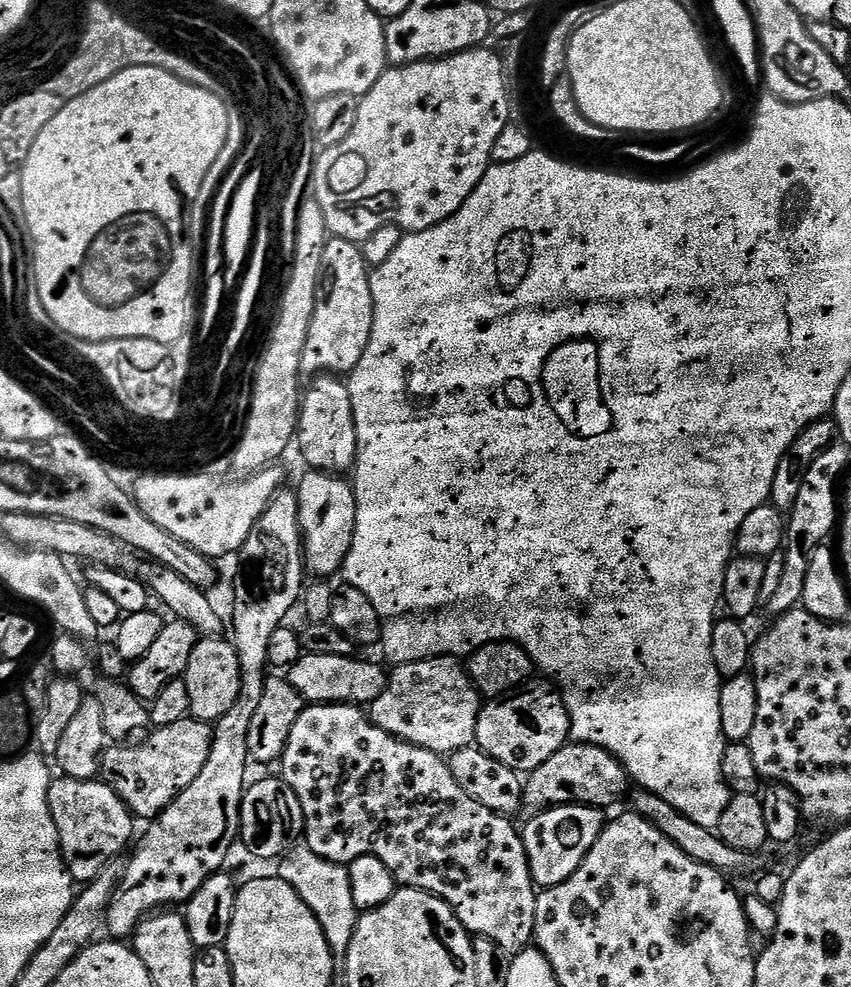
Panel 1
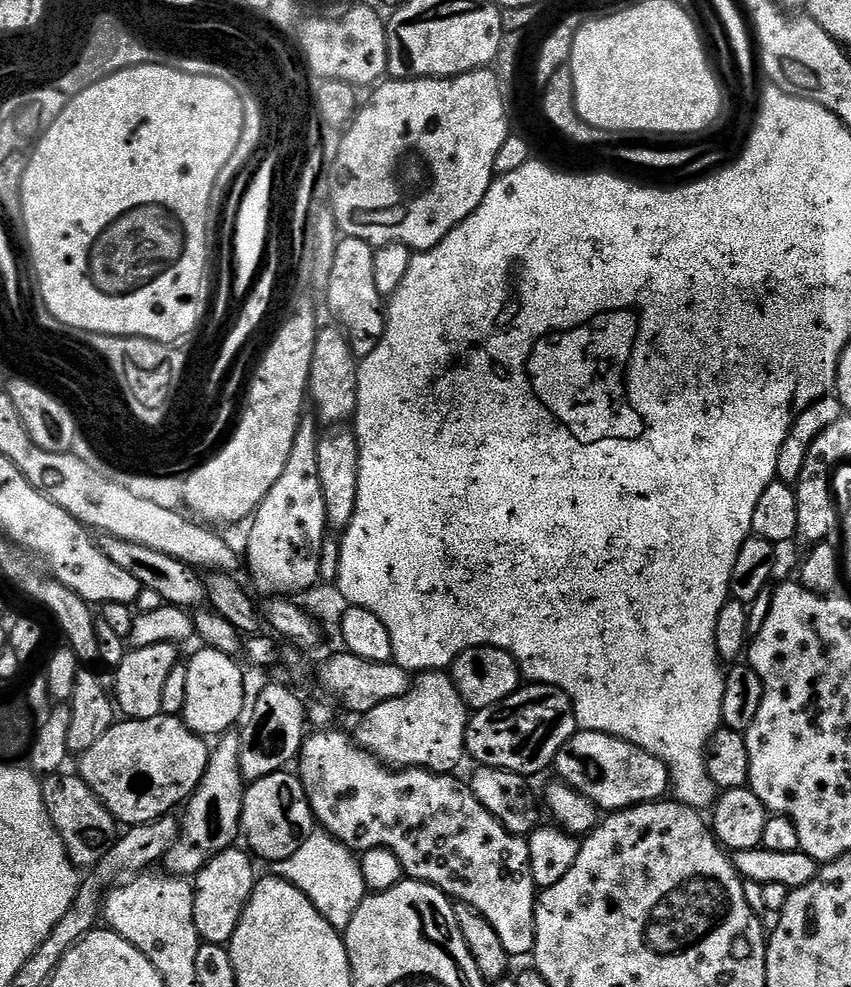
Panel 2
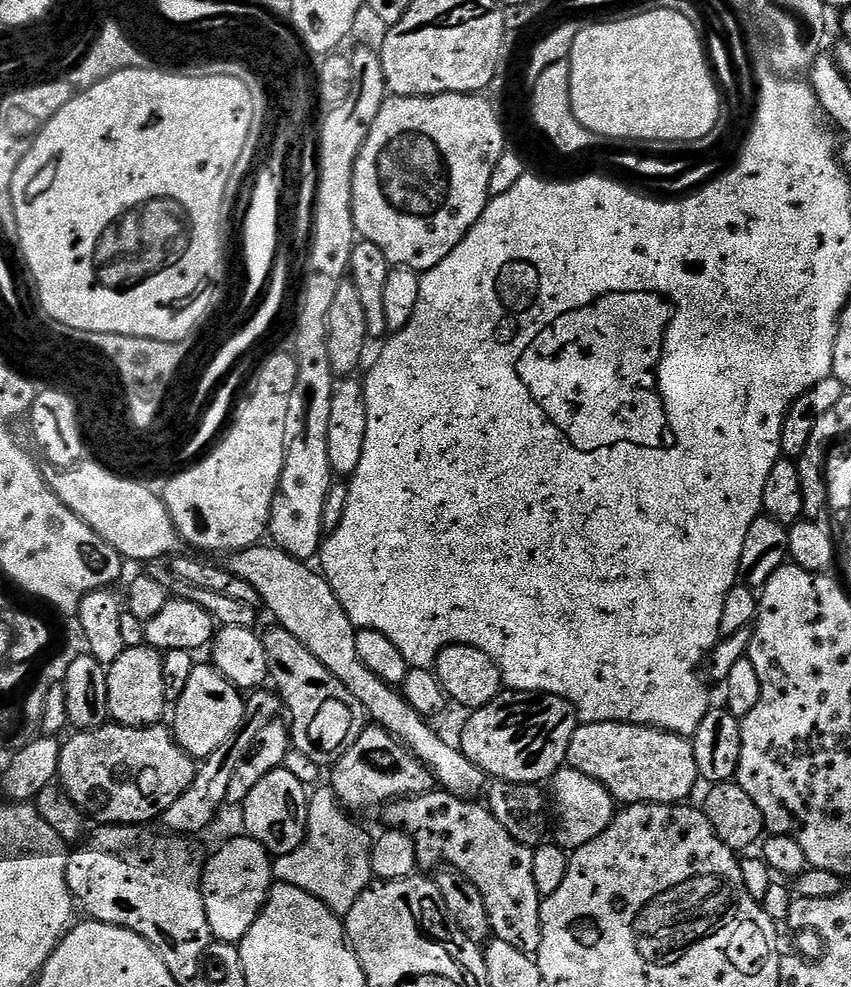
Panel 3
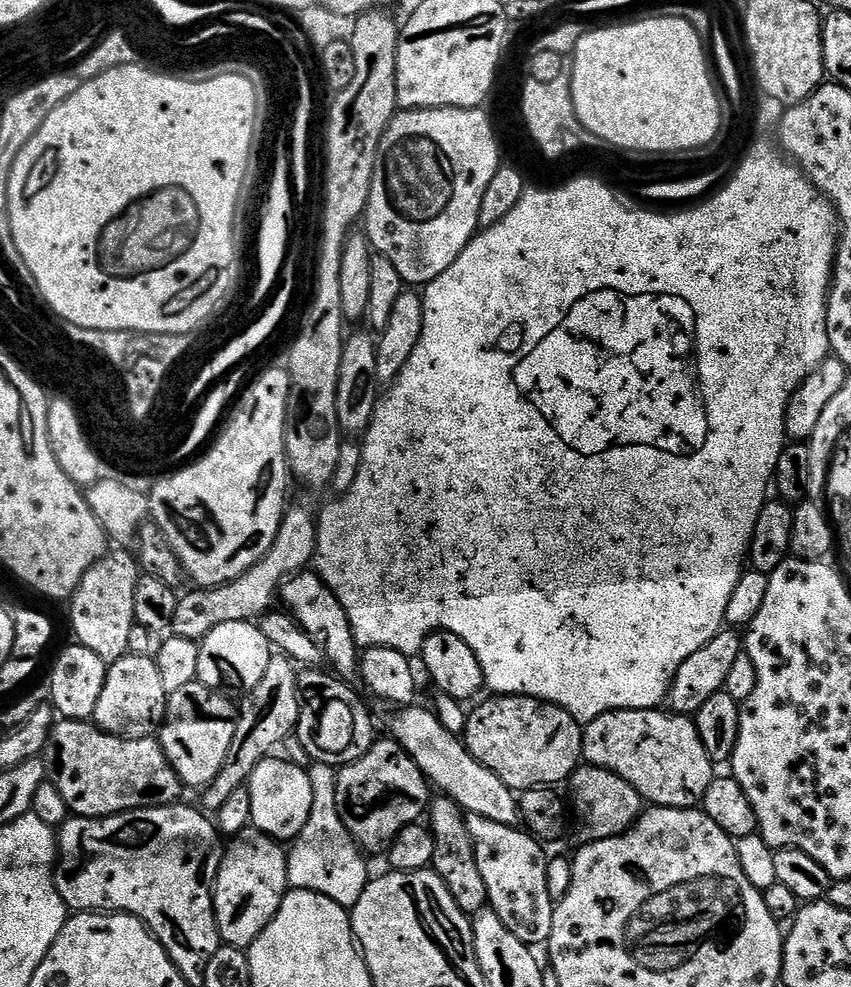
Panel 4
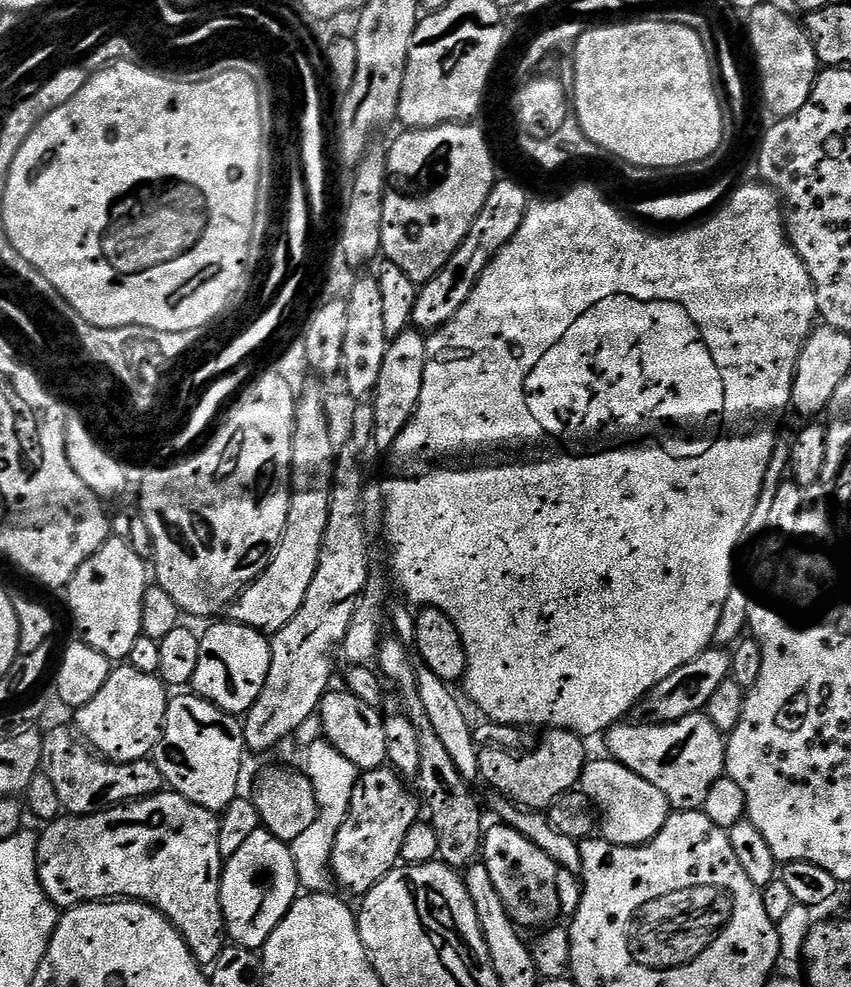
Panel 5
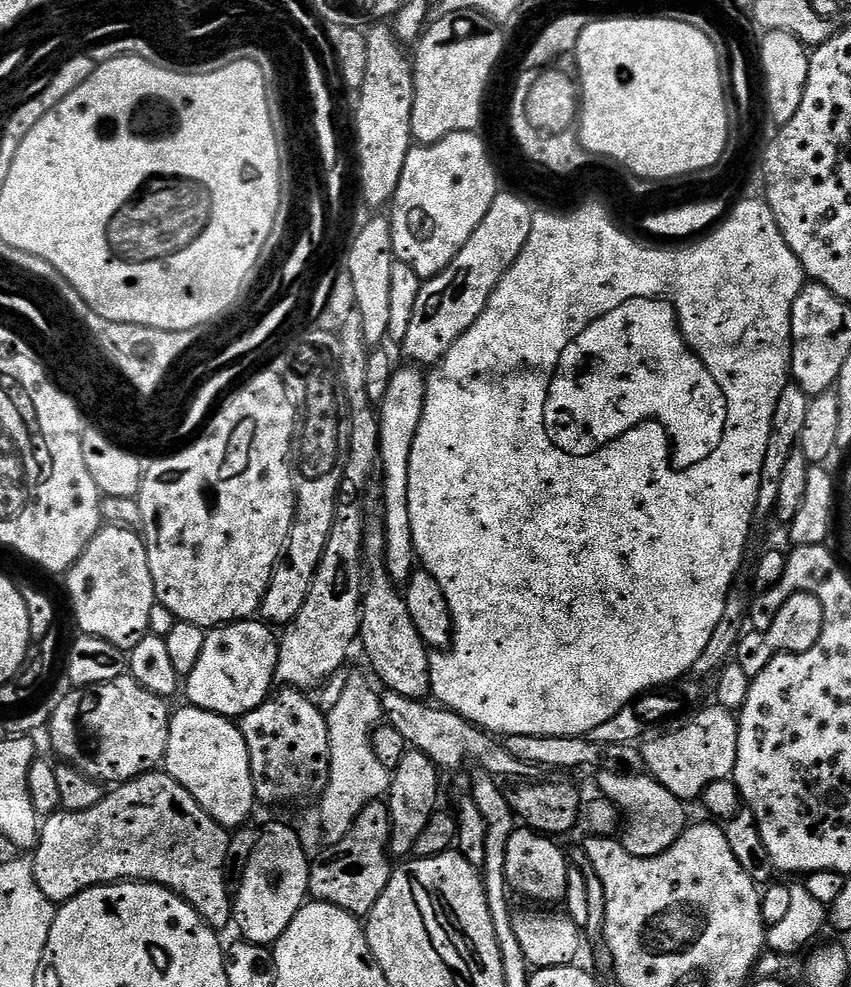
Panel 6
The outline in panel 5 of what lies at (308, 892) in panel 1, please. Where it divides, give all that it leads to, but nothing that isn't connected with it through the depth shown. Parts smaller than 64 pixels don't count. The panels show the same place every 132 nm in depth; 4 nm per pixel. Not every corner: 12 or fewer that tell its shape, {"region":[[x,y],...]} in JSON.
{"region":[[327,738],[306,749],[317,798],[294,842],[301,889],[328,892],[358,769]]}

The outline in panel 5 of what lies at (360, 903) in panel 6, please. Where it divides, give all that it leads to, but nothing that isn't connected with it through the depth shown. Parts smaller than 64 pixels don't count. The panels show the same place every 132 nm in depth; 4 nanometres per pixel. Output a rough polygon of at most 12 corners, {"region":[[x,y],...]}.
{"region":[[391,767],[356,781],[332,850],[363,894],[397,867],[422,804]]}

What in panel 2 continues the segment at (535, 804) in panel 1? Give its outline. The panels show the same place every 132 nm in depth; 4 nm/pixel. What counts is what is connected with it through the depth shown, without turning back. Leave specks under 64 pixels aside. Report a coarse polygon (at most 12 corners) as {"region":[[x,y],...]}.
{"region":[[578,730],[554,761],[559,783],[611,814],[670,792],[646,750]]}

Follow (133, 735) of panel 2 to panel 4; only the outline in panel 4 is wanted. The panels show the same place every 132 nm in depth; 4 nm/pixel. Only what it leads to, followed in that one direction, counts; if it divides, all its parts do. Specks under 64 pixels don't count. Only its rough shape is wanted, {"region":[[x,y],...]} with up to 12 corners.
{"region":[[92,722],[54,728],[73,817],[181,799],[159,739]]}

